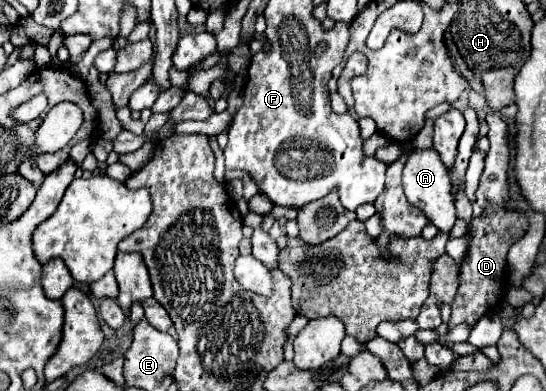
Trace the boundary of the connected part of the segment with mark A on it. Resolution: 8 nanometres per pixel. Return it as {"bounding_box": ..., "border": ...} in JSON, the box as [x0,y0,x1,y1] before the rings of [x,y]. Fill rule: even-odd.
{"bounding_box":[403,148,457,232],"border":[[[431,148],[431,150],[413,150],[413,154],[407,158],[405,170],[403,170],[403,188],[405,188],[405,196],[411,204],[415,204],[419,210],[423,210],[423,214],[427,216],[427,220],[431,224],[435,224],[439,228],[439,232],[451,232],[451,228],[457,220],[455,216],[455,204],[453,204],[453,196],[451,196],[451,176],[449,170],[443,166],[443,162],[439,160],[439,154]]]}

